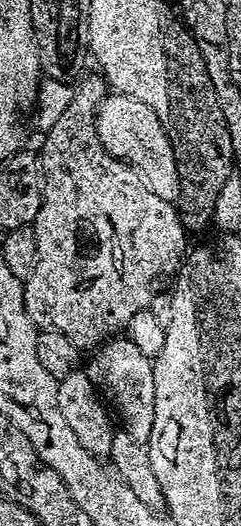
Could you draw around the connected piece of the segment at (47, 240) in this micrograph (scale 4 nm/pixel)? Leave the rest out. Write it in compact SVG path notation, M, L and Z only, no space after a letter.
M84 74L78 80L72 101L66 106L61 117L54 122L53 127L42 136L41 170L43 173L43 200L41 201L41 209L37 209L37 217L33 224L35 240L37 241L37 265L33 269L31 276L23 283L23 300L25 301L27 316L30 317L36 328L64 334L73 345L80 349L86 349L86 347L94 349L100 343L106 343L108 339L114 339L120 333L126 332L133 313L141 313L148 310L153 297L157 297L164 290L163 282L167 278L170 280L178 272L179 268L182 267L185 252L189 247L189 242L187 243L189 235L183 226L183 222L179 220L176 204L169 201L161 201L161 197L157 197L157 193L150 191L138 171L133 170L128 163L123 163L117 157L110 155L101 145L101 141L97 137L95 118L99 112L99 106L109 94L109 88L107 80L103 78L102 74L94 74Z

